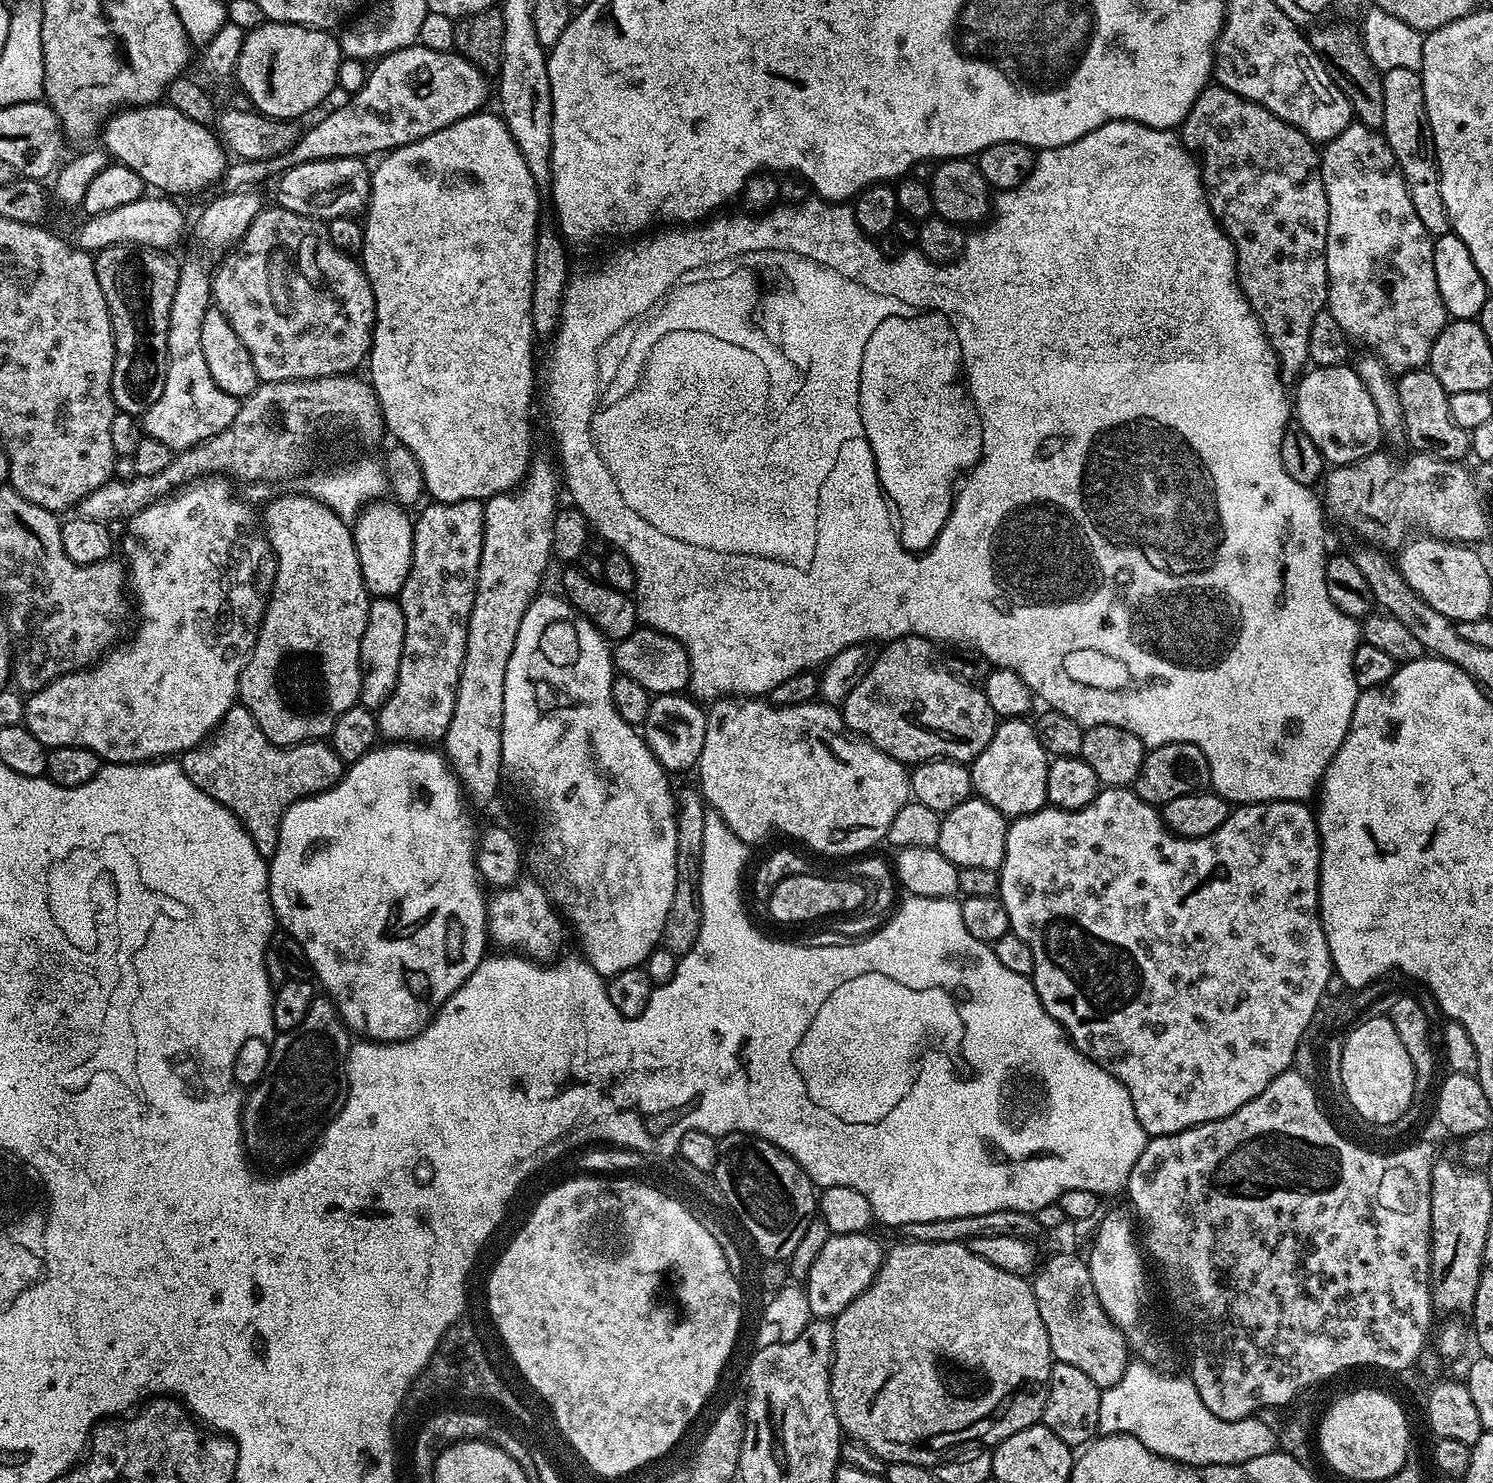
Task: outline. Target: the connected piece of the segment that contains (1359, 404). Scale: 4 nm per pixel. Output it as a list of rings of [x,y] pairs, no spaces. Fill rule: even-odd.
[[[1313,367],[1311,371],[1299,377],[1296,392],[1294,388],[1294,420],[1310,434],[1325,461],[1332,466],[1352,464],[1377,451],[1382,441],[1378,410],[1374,410],[1374,398],[1370,398],[1366,386],[1362,386],[1362,378],[1358,378],[1355,367]]]

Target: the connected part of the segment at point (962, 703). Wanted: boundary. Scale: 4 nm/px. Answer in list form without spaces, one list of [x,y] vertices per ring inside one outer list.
[[[903,636],[897,640],[887,641],[880,653],[876,652],[869,670],[858,682],[842,705],[844,725],[848,731],[869,740],[878,750],[892,756],[905,766],[921,764],[923,760],[959,760],[971,762],[975,760],[986,746],[990,746],[990,738],[994,738],[998,717],[990,710],[990,702],[986,702],[983,687],[967,684],[944,668],[944,656],[938,651],[933,641],[921,636]]]

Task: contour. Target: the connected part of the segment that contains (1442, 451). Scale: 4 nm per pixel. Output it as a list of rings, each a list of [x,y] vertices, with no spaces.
[[[1410,370],[1396,380],[1398,398],[1402,401],[1404,419],[1403,439],[1408,440],[1411,451],[1433,456],[1439,460],[1463,461],[1470,452],[1470,433],[1450,418],[1449,393],[1434,378],[1431,370]]]

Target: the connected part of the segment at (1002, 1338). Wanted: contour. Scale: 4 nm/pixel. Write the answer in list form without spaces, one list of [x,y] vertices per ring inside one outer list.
[[[900,1242],[897,1248],[887,1249],[880,1273],[872,1280],[872,1284],[858,1298],[846,1306],[832,1324],[834,1342],[832,1343],[832,1405],[841,1429],[848,1432],[853,1441],[870,1449],[879,1460],[888,1464],[906,1462],[907,1464],[923,1464],[932,1466],[937,1463],[941,1453],[934,1442],[944,1440],[946,1436],[956,1436],[950,1442],[950,1450],[957,1446],[968,1446],[973,1442],[990,1446],[990,1432],[996,1426],[1006,1428],[1006,1416],[1014,1410],[1020,1420],[1024,1420],[1024,1428],[1041,1423],[1044,1415],[1044,1403],[1048,1397],[1048,1379],[1052,1373],[1054,1357],[1050,1350],[1050,1338],[1046,1334],[1046,1326],[1042,1326],[1042,1314],[1038,1314],[1038,1302],[1034,1298],[1031,1283],[1018,1274],[1010,1274],[1006,1270],[998,1270],[998,1266],[990,1266],[986,1258],[978,1258],[968,1249],[967,1243],[954,1242]]]

